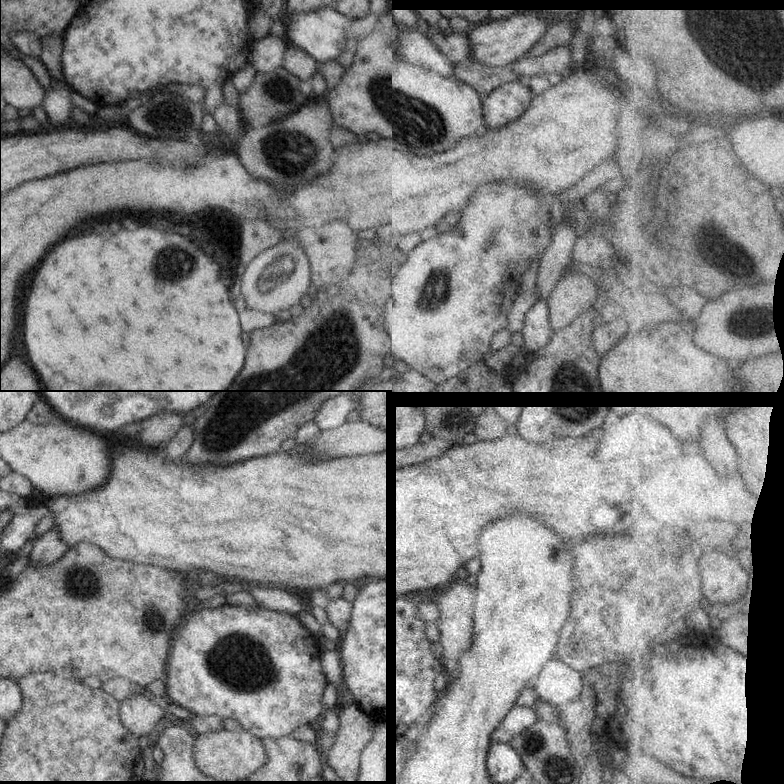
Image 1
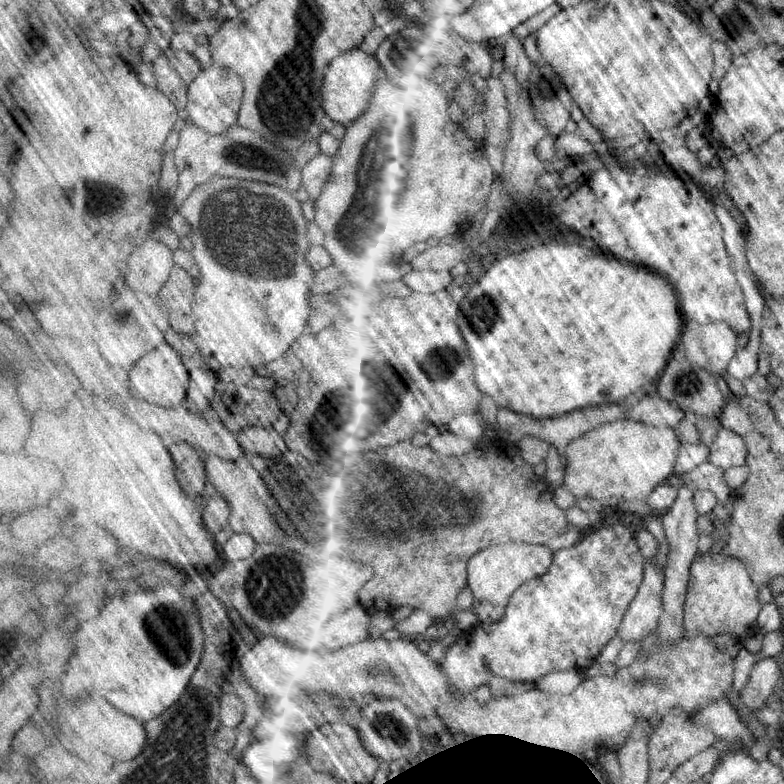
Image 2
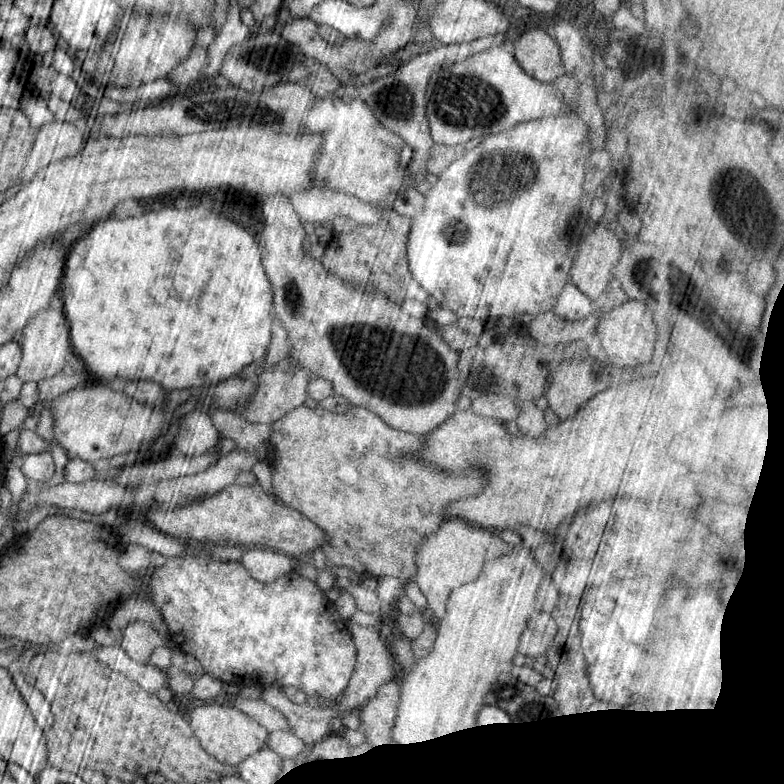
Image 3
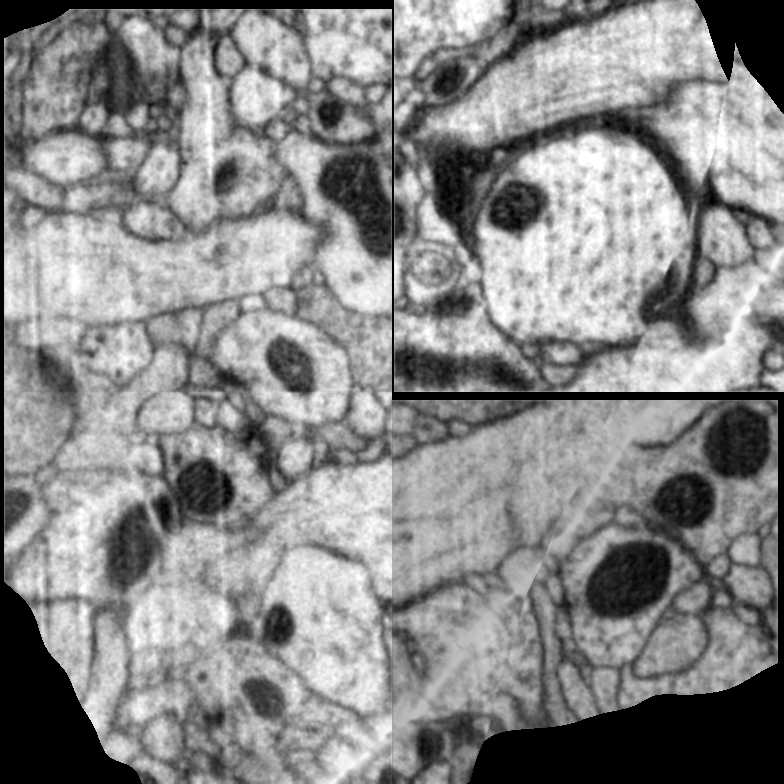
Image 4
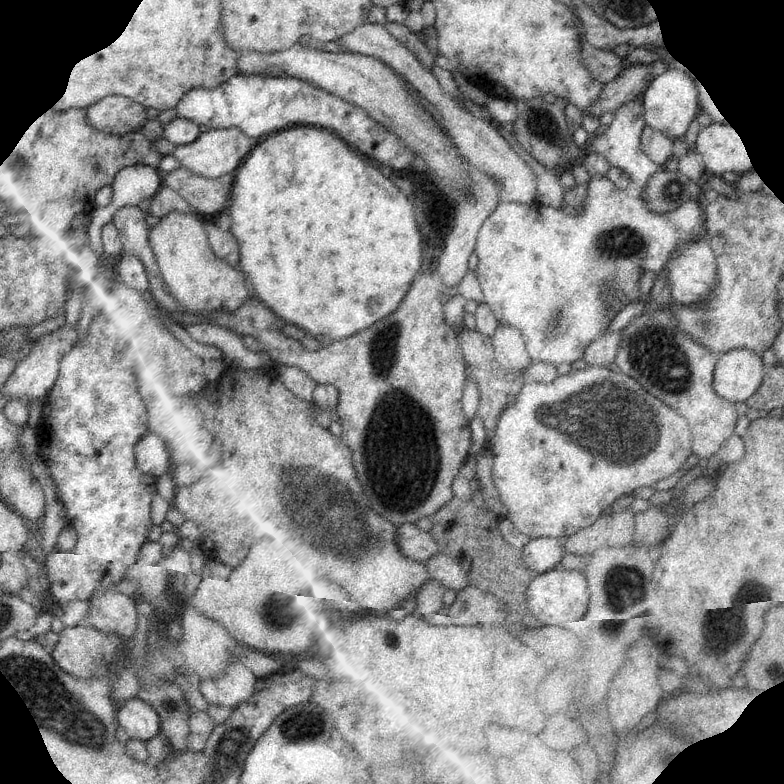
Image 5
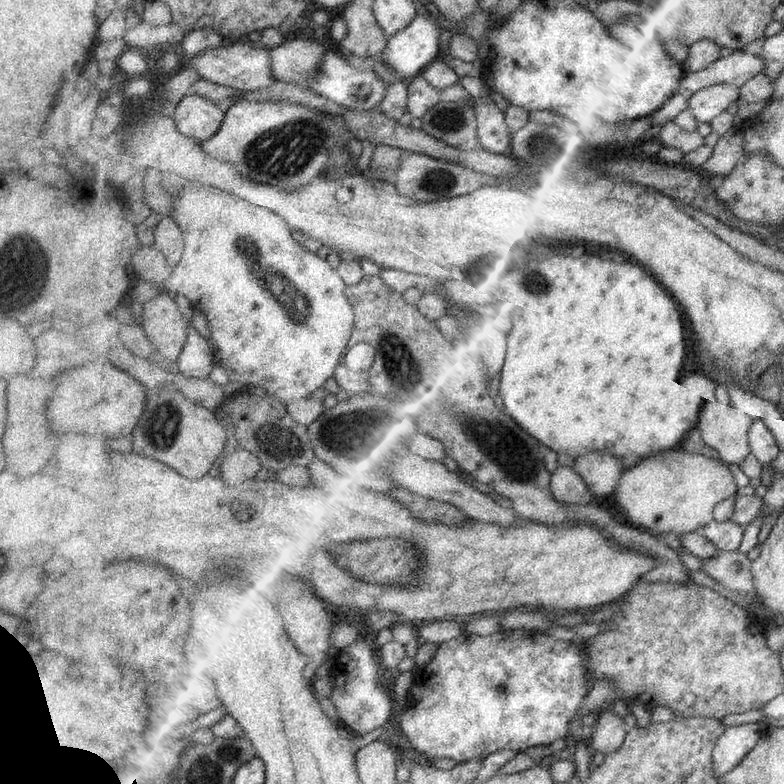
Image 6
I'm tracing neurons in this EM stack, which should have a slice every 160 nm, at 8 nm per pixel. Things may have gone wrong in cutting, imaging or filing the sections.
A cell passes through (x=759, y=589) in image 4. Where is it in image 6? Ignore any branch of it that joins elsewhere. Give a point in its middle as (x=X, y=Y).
(x=610, y=734)

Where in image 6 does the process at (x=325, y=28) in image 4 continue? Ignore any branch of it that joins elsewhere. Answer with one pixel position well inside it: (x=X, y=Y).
(x=553, y=54)

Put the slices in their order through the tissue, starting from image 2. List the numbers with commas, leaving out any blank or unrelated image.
2, 5, 3, 6, 1, 4

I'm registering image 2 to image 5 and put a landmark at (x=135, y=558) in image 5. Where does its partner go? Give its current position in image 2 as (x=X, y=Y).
(x=416, y=675)

